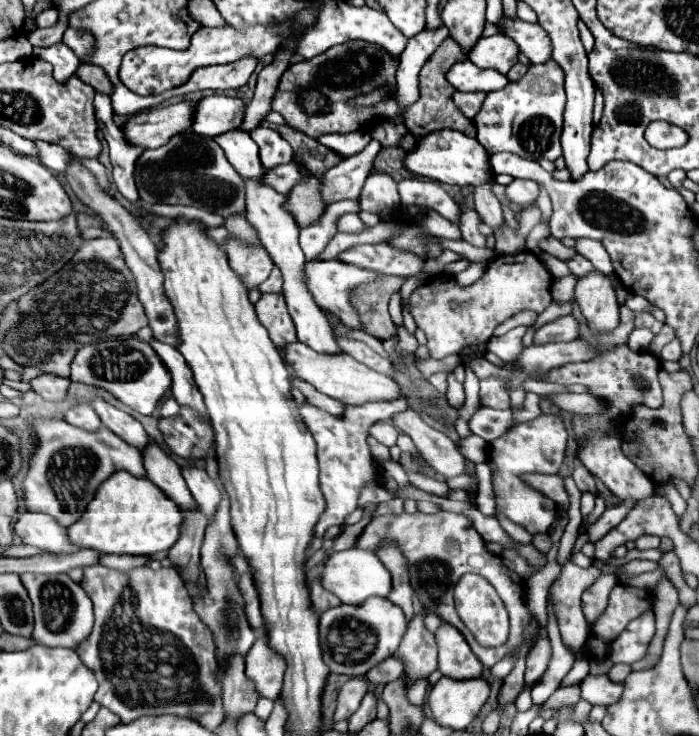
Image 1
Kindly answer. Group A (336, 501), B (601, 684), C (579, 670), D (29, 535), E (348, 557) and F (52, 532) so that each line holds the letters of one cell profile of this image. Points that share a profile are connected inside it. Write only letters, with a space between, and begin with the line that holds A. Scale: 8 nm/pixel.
A
B
C
D F
E

